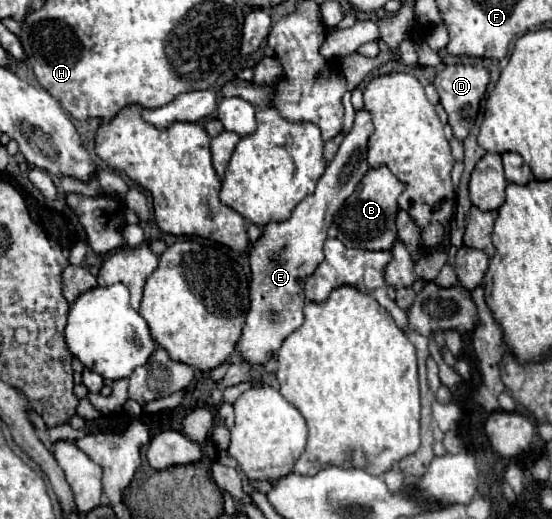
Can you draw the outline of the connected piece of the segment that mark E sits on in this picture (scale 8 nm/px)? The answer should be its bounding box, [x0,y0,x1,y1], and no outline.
[238,111,374,365]

